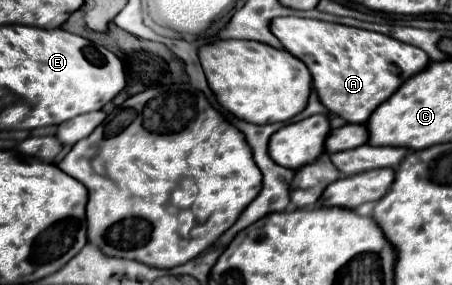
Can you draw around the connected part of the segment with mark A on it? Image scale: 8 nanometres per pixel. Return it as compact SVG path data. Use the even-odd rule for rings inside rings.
M277 17L269 29L293 57L309 67L313 87L327 111L341 115L347 123L365 123L373 109L387 101L403 81L429 65L429 57L423 49L373 31L301 17Z

